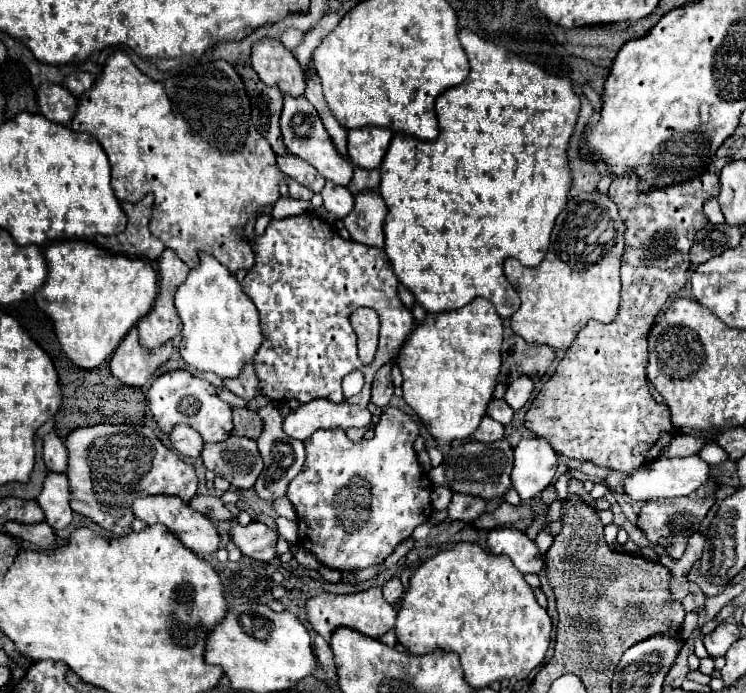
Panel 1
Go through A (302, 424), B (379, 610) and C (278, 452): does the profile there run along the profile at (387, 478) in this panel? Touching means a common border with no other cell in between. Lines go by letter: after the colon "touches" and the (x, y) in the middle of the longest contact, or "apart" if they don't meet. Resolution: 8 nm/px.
A: touches (324, 428)
B: apart
C: touches (300, 469)

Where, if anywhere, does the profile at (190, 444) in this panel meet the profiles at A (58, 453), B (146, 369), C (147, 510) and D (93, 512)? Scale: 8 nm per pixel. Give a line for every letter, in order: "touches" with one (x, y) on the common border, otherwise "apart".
A: apart
B: apart
C: apart
D: touches (180, 455)

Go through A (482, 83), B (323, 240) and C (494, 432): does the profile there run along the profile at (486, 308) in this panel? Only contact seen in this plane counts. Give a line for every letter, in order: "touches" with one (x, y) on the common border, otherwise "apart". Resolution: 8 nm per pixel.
A: touches (468, 303)
B: touches (404, 341)
C: touches (471, 434)

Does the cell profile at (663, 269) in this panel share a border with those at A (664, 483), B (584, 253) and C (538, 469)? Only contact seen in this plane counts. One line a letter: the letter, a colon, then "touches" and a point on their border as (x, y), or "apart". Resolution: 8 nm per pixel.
A: touches (642, 465)
B: touches (619, 275)
C: touches (547, 443)

